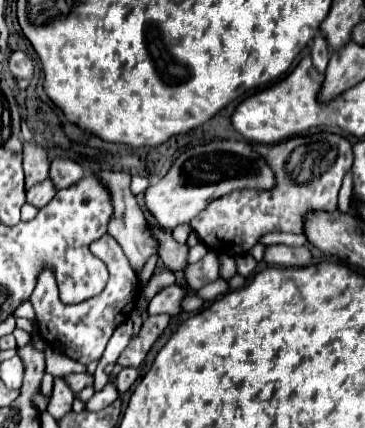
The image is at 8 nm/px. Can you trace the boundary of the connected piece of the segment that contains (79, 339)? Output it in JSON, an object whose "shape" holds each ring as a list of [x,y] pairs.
{"shape":[[[103,235],[101,239],[93,241],[89,249],[109,269],[107,287],[97,297],[91,297],[89,301],[83,301],[77,305],[65,305],[59,299],[57,281],[49,269],[45,269],[39,275],[39,281],[31,295],[31,303],[33,303],[35,315],[37,315],[35,329],[41,335],[41,339],[47,345],[59,347],[67,357],[71,357],[83,365],[89,365],[91,361],[97,361],[103,355],[105,345],[107,345],[109,337],[113,335],[115,327],[121,325],[137,305],[137,277],[127,261],[127,257],[123,255],[123,249],[117,245],[117,241],[109,235]]]}

